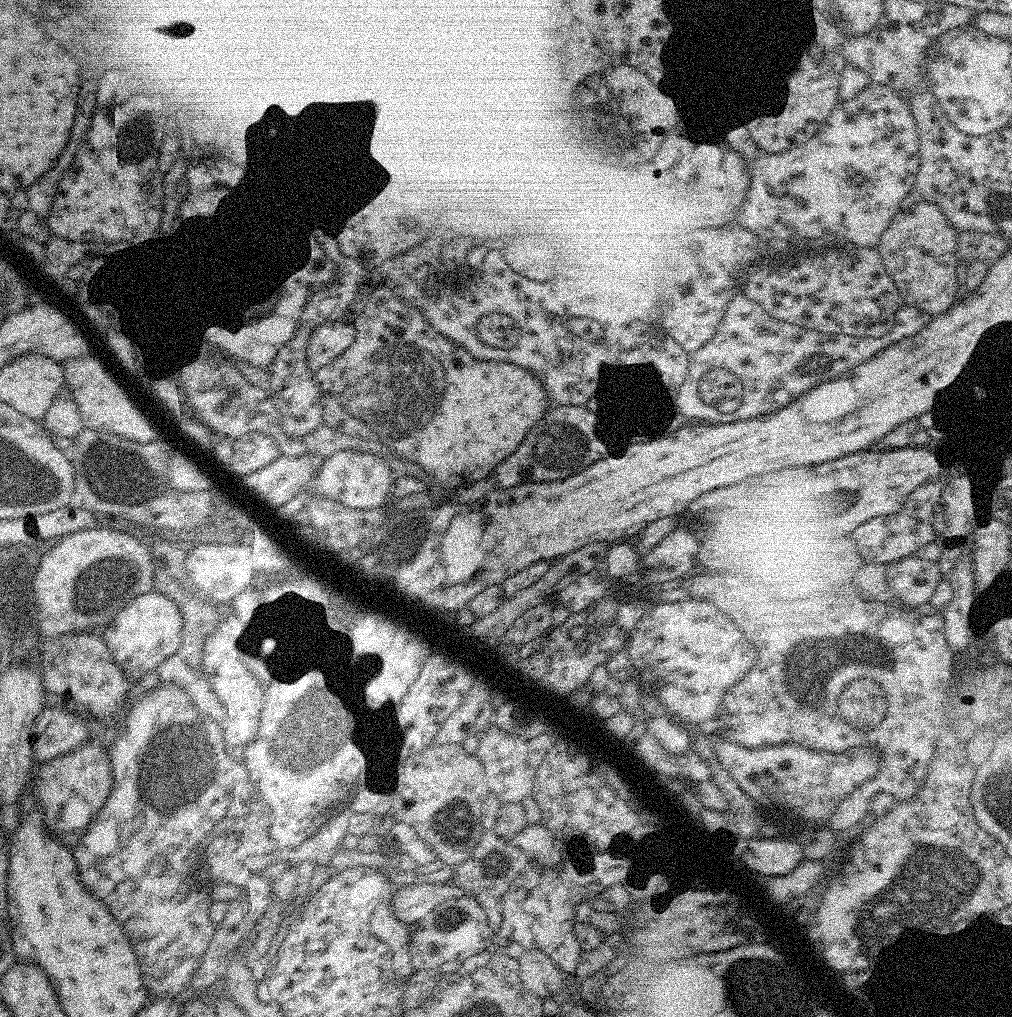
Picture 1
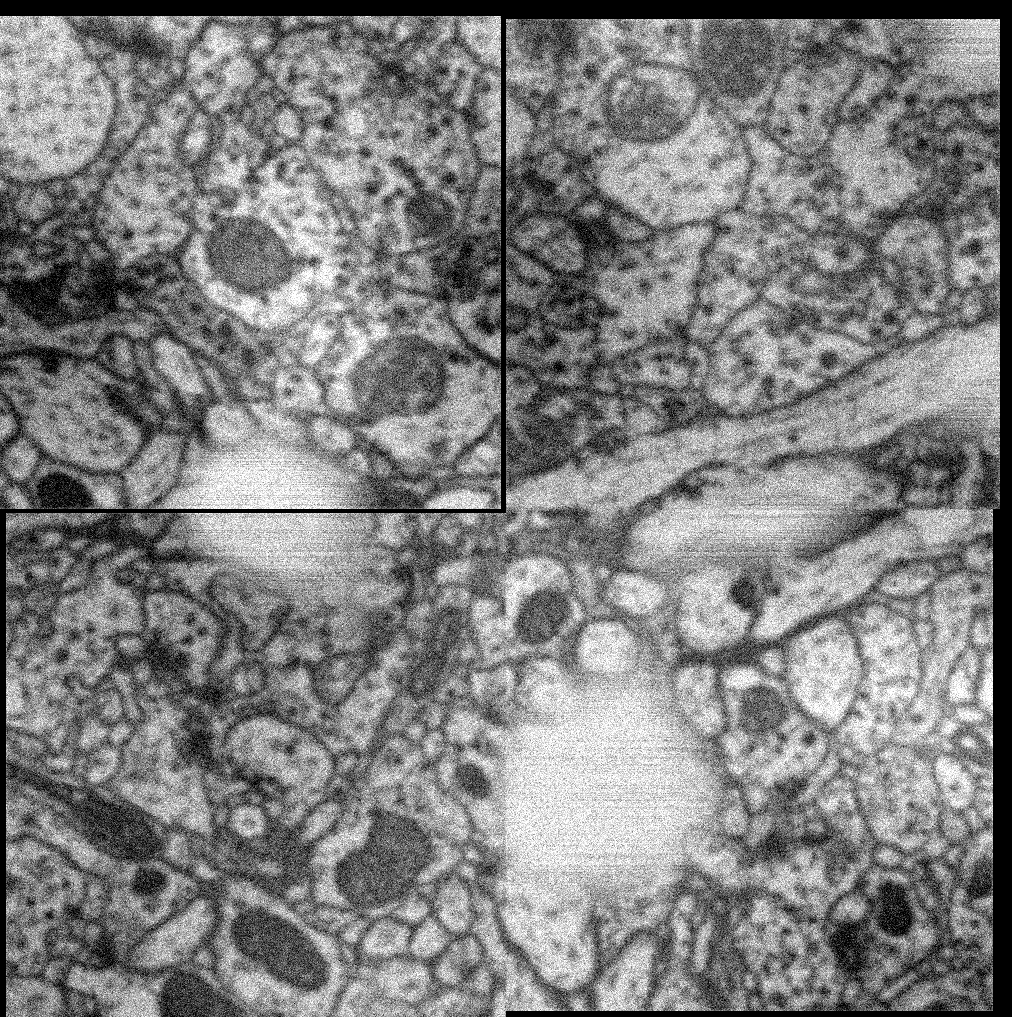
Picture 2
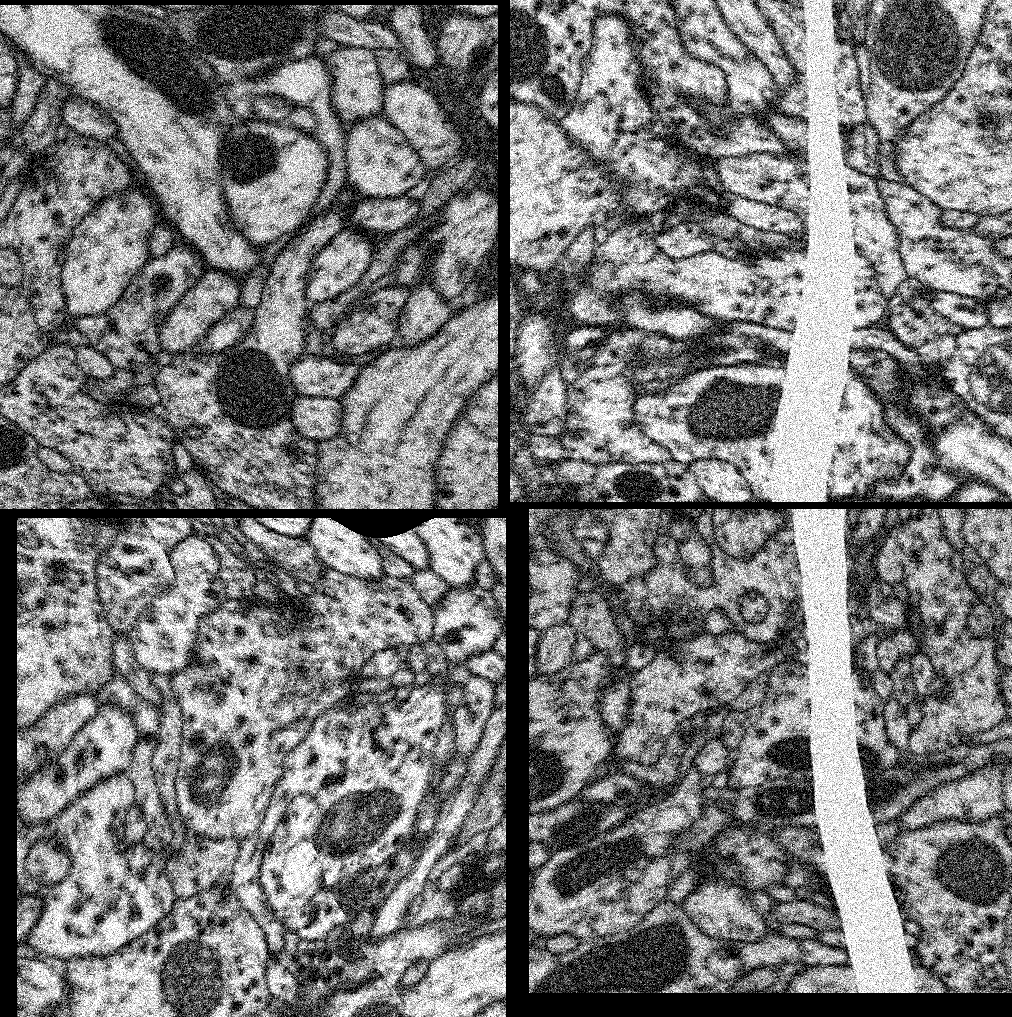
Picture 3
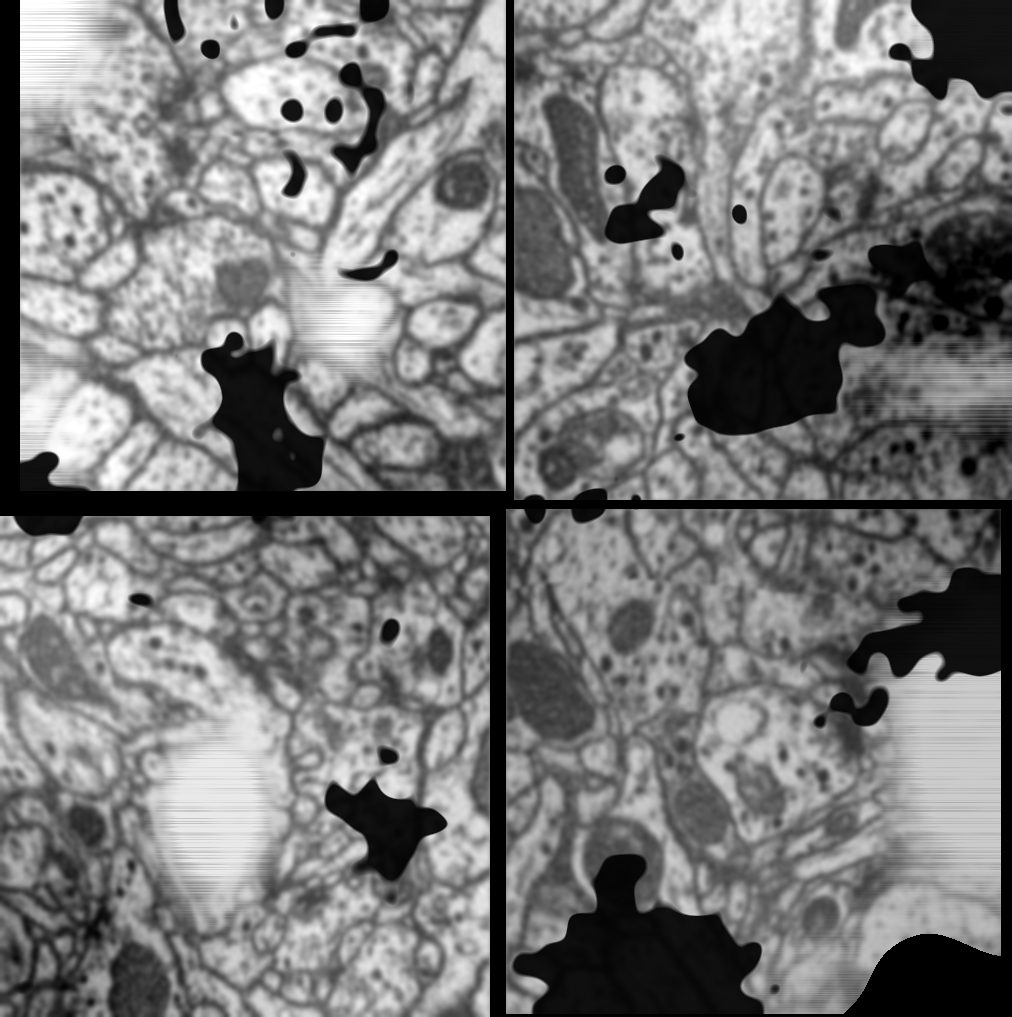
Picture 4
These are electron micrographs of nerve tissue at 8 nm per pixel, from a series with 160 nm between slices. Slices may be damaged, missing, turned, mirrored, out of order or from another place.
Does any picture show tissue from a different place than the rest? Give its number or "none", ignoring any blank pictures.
none

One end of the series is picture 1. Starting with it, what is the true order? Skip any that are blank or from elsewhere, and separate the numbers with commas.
1, 2, 3, 4

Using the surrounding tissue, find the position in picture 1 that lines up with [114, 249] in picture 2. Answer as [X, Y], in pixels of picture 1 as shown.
[82, 252]

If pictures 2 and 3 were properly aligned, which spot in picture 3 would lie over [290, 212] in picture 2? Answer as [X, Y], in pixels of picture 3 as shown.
[337, 758]

